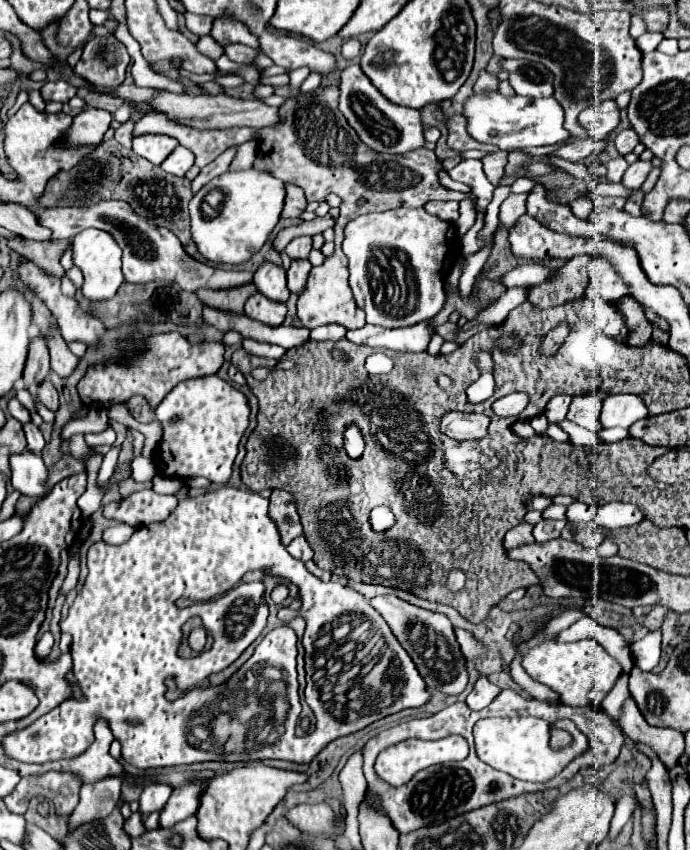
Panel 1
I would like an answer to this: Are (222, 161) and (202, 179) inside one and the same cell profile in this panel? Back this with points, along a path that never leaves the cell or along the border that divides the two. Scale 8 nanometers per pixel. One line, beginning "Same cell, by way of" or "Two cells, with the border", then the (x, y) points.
Same cell, by way of (215, 171)

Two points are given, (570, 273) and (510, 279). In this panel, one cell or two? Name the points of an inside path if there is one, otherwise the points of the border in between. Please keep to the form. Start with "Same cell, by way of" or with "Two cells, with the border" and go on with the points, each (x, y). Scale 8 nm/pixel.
Two cells, with the border (527, 288), (542, 284), (545, 280), (551, 278), (554, 274), (554, 269)

